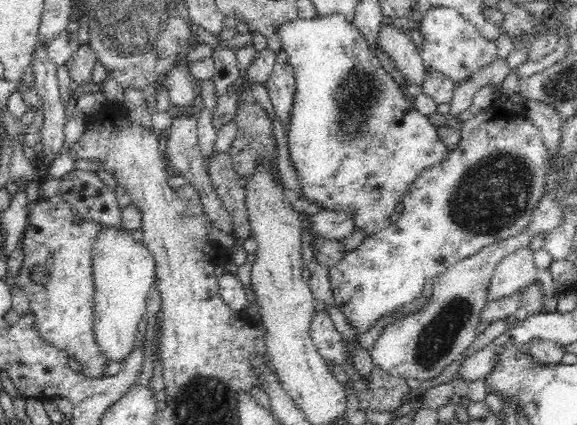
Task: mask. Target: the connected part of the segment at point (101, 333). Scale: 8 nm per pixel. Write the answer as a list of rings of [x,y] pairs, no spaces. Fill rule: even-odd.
[[[101,226],[92,246],[95,308],[93,315],[96,342],[108,361],[125,361],[132,352],[138,322],[144,317],[148,292],[155,282],[152,252],[136,242],[129,231],[117,226]]]

